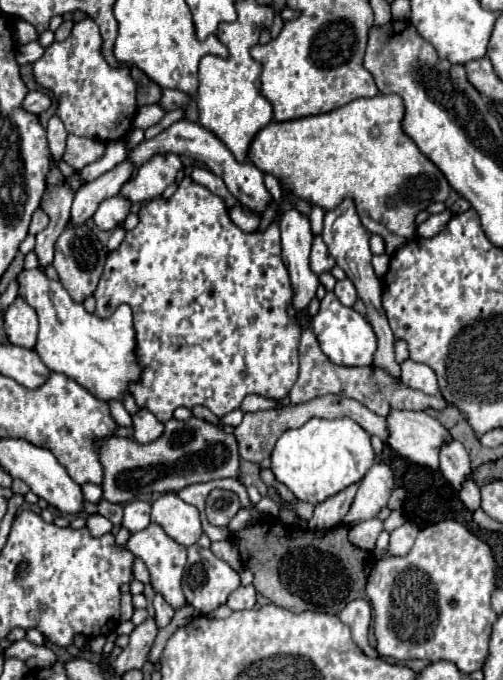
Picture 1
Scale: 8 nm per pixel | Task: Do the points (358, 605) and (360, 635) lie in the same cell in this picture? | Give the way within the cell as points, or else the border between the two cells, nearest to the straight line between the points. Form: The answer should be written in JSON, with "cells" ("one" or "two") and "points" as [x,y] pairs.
{"cells":"one","points":[[364,611]]}

